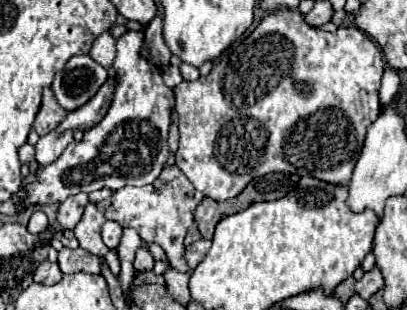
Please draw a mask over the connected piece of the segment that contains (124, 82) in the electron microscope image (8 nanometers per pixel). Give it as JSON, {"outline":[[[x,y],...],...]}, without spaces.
{"outline":[[[126,31],[117,39],[113,62],[116,91],[106,117],[84,131],[82,141],[72,141],[54,163],[38,169],[36,177],[22,187],[26,197],[20,201],[20,211],[34,205],[62,203],[80,191],[92,193],[102,187],[116,191],[126,185],[144,187],[158,179],[168,161],[168,131],[176,101],[160,69],[142,55],[143,43],[142,31]]]}

